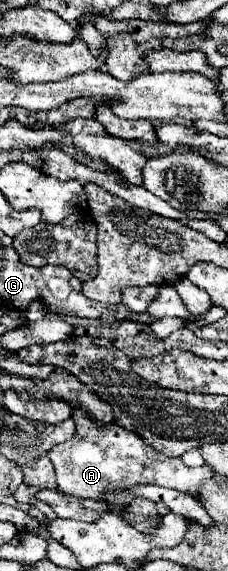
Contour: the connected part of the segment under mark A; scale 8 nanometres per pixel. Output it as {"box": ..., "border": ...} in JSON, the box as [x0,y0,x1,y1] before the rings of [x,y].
{"box":[49,412,211,500],"border":[[[73,412],[73,420],[77,424],[77,432],[71,440],[57,444],[51,448],[49,458],[57,472],[57,484],[63,494],[77,498],[101,500],[107,492],[115,488],[133,488],[141,484],[157,484],[163,488],[173,488],[185,494],[199,496],[201,482],[211,478],[211,468],[189,468],[181,462],[181,458],[169,458],[147,442],[143,442],[137,434],[123,430],[119,424],[95,424],[85,412]]]}

